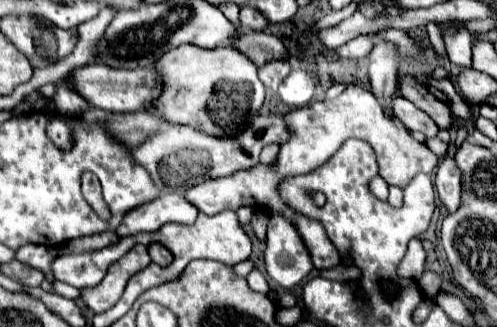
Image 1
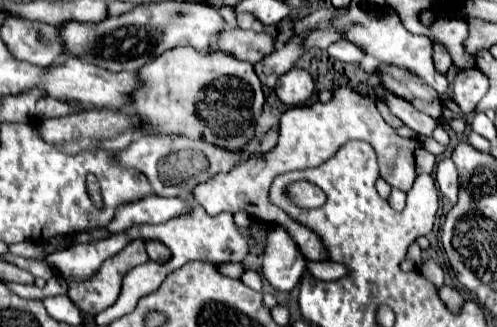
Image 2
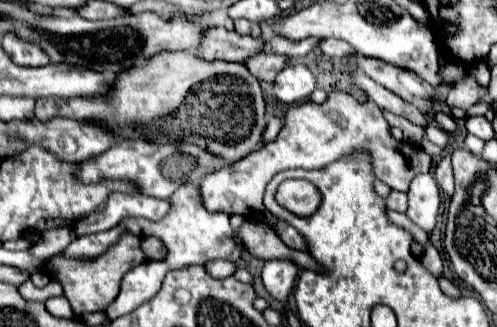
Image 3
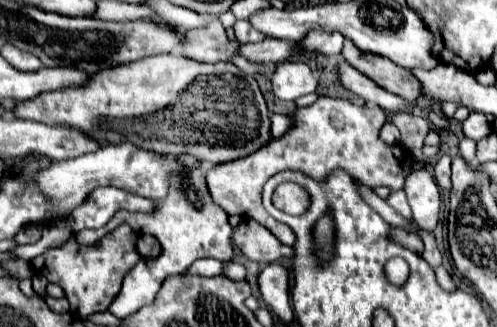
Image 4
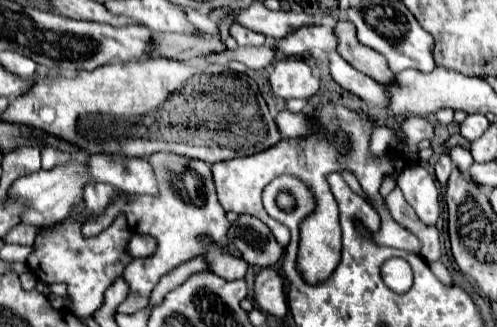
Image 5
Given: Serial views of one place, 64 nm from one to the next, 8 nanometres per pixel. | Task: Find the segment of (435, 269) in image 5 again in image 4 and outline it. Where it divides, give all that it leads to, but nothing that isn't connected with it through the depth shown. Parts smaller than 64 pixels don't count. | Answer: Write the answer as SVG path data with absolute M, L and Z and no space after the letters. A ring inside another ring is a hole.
M439 266L434 270L438 284L446 290L446 292L454 292L456 284L452 282L452 277L443 266Z

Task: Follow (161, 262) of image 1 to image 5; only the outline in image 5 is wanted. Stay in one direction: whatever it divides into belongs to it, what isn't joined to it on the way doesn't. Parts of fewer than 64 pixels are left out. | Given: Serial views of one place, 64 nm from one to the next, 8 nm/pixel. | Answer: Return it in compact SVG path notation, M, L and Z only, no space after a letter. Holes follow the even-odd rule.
M134 234L128 246L130 254L134 258L148 258L156 252L156 240L152 236L144 236L144 234Z

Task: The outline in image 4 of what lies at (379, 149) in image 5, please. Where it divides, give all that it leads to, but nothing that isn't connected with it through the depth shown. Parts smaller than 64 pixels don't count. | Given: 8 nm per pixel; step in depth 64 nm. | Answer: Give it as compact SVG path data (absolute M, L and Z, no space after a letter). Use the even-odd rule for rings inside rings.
M385 123L380 131L380 138L387 144L394 145L400 142L400 132L392 123Z

